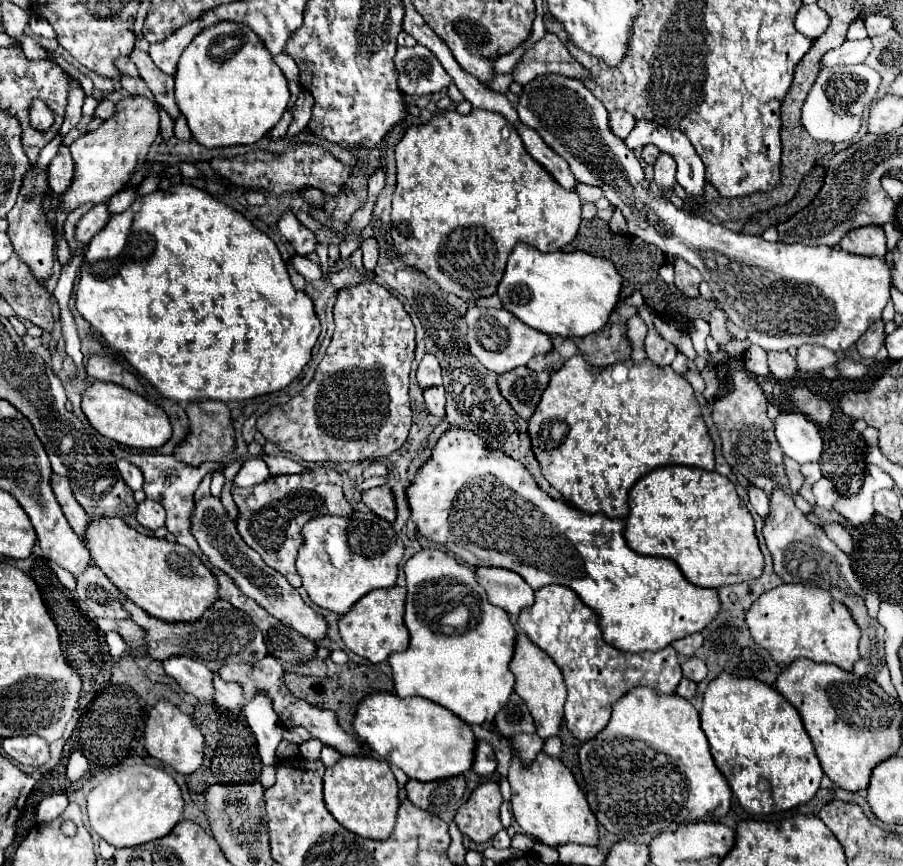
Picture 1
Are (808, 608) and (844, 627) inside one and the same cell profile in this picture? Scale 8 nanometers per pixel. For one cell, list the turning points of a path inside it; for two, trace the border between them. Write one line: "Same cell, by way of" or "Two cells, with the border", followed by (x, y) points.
Same cell, by way of (823, 623)

